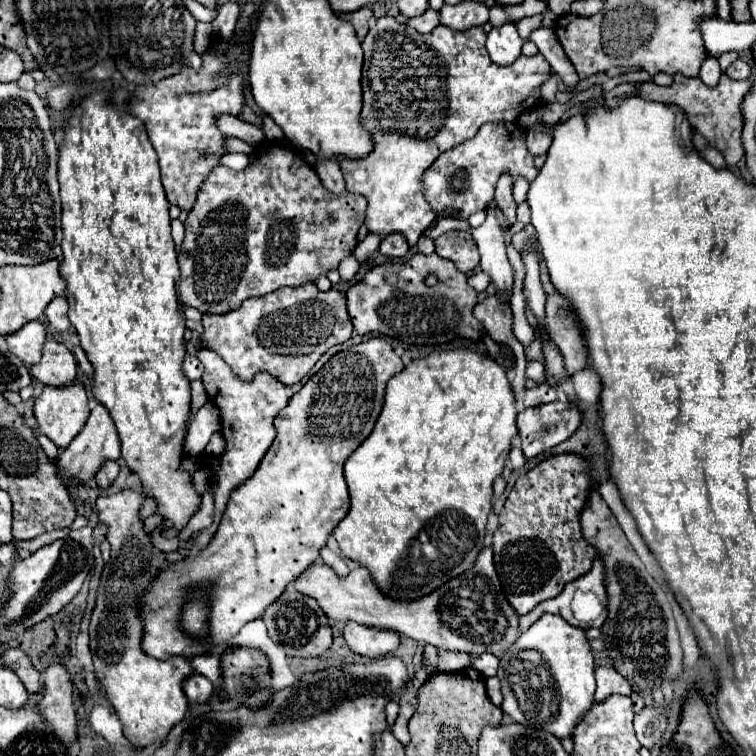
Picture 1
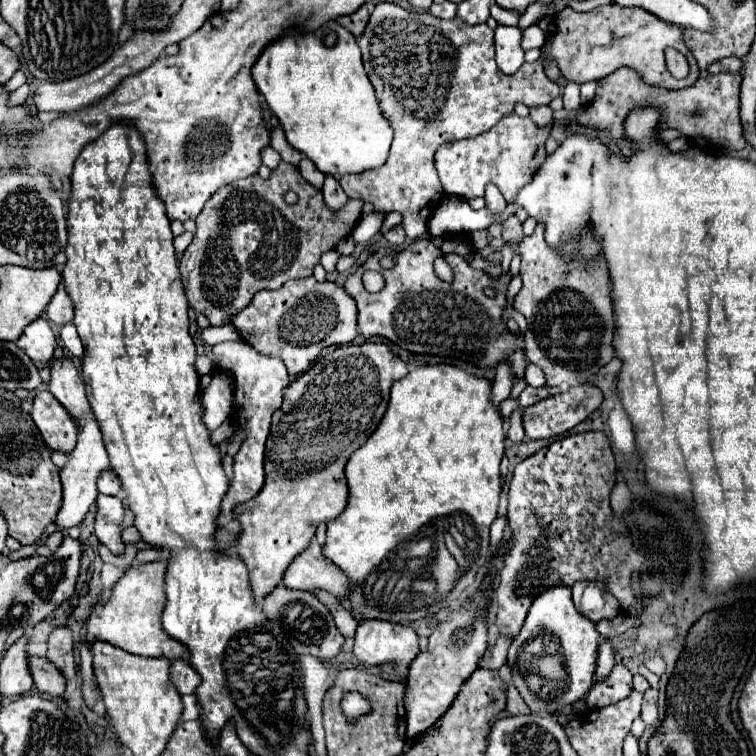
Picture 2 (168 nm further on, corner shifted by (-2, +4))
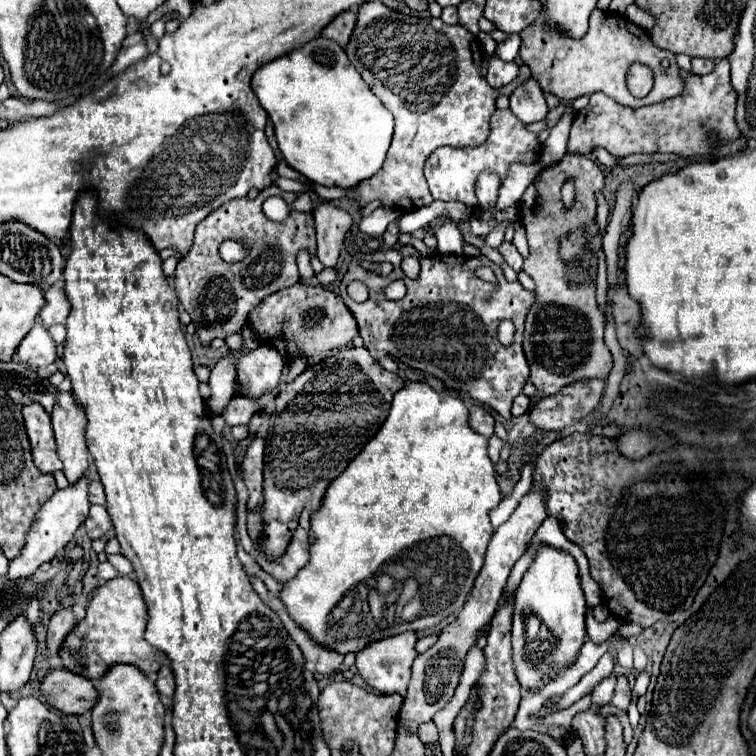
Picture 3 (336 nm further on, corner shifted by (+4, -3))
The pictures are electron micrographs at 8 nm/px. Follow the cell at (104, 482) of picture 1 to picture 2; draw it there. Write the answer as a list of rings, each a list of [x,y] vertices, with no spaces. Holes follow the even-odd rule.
[[[103,471],[97,479],[97,489],[103,495],[117,495],[121,491],[121,485],[117,481],[117,475],[113,471]]]

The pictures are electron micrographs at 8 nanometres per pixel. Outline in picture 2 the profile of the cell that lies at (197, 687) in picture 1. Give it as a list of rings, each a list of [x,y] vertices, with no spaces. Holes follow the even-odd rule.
[[[181,659],[171,663],[171,673],[169,673],[171,683],[175,685],[175,689],[183,695],[183,693],[195,693],[197,685],[201,683],[201,677]]]

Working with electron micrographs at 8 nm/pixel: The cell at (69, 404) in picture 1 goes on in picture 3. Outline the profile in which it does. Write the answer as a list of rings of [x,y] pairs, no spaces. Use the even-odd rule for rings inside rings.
[[[37,402],[27,404],[27,406],[23,406],[23,418],[25,418],[27,436],[31,440],[35,466],[41,472],[51,472],[51,474],[55,470],[61,470],[63,464],[59,460],[59,454],[55,452],[53,426],[51,426],[51,418],[45,412],[45,408]]]

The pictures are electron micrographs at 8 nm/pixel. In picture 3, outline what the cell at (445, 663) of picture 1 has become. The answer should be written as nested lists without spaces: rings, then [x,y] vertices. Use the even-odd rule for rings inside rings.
[[[531,488],[527,492],[527,496],[519,502],[513,516],[493,532],[493,538],[491,538],[489,548],[487,548],[485,564],[483,564],[483,568],[475,580],[475,588],[471,590],[471,596],[465,602],[463,610],[455,618],[451,618],[449,624],[439,632],[437,642],[427,652],[423,652],[415,658],[413,668],[411,668],[411,680],[409,680],[407,696],[403,700],[401,714],[399,714],[399,722],[409,734],[417,734],[419,724],[431,722],[433,716],[453,698],[455,688],[457,688],[459,678],[461,678],[461,672],[463,672],[463,666],[465,666],[467,652],[475,646],[483,628],[491,622],[513,564],[523,556],[533,534],[537,532],[541,522],[547,518],[543,496],[545,494],[539,488]]]

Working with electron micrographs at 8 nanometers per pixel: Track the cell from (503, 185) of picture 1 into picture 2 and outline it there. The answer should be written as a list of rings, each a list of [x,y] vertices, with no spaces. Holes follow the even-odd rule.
[[[509,217],[505,223],[503,223],[503,241],[505,243],[521,243],[523,241],[523,229],[521,229],[521,223],[517,221],[517,217]]]

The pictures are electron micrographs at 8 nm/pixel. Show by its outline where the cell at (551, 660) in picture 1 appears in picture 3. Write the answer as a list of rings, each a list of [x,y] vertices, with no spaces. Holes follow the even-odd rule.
[[[541,546],[531,568],[525,572],[517,594],[515,594],[515,614],[513,614],[513,662],[515,662],[515,672],[517,680],[521,684],[521,690],[533,692],[539,690],[545,682],[555,680],[561,676],[567,668],[571,668],[581,652],[581,646],[585,642],[585,598],[583,590],[579,584],[579,572],[577,564],[571,558],[571,554],[551,548],[551,546]]]

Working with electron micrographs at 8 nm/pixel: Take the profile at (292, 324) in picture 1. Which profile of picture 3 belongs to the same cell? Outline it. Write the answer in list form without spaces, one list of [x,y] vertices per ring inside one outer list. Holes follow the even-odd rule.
[[[295,284],[289,288],[283,288],[271,296],[267,296],[265,300],[261,300],[247,318],[247,324],[251,324],[251,330],[255,332],[257,340],[261,344],[271,344],[275,346],[275,350],[283,356],[285,362],[293,360],[293,358],[311,358],[323,352],[331,352],[335,348],[343,348],[349,346],[351,340],[357,336],[357,322],[351,316],[349,308],[345,306],[345,302],[333,294],[331,290],[327,290],[325,286],[307,286],[307,284]]]

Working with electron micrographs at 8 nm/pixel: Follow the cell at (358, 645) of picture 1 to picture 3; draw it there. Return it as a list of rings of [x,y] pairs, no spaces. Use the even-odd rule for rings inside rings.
[[[403,632],[391,638],[383,638],[379,642],[371,642],[367,644],[367,648],[357,652],[357,670],[361,674],[361,678],[375,690],[383,692],[383,694],[391,694],[391,692],[399,692],[401,696],[405,696],[407,692],[407,682],[411,676],[411,664],[417,656],[415,652],[415,642],[417,642],[417,634],[415,632]]]

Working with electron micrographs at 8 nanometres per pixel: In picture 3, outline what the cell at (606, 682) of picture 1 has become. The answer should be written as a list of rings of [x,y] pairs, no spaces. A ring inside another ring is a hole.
[[[617,676],[617,686],[615,686],[615,694],[611,698],[611,704],[617,706],[619,710],[627,710],[629,702],[631,702],[631,688],[627,684],[627,678]]]

